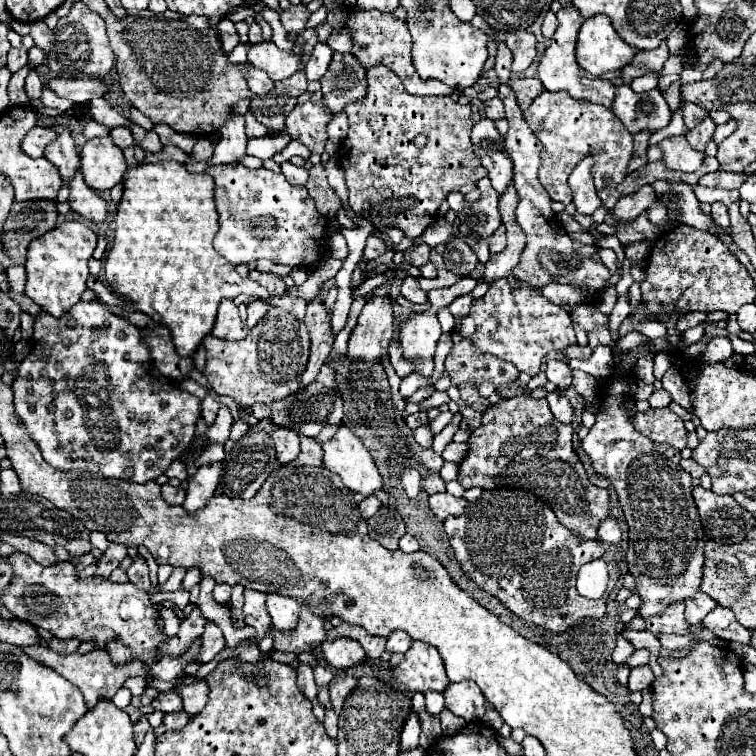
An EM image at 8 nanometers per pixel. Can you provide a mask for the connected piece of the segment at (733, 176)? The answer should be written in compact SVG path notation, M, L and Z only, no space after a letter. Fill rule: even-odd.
M715 171L711 175L705 175L699 185L703 187L723 187L723 189L739 189L739 185L747 179L745 173L727 173L727 171Z

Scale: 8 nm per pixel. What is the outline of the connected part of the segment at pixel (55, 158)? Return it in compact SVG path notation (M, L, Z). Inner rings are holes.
M53 125L51 129L57 133L57 139L45 147L45 159L51 161L59 169L63 181L69 183L71 175L79 169L79 155L75 151L75 143L67 127Z

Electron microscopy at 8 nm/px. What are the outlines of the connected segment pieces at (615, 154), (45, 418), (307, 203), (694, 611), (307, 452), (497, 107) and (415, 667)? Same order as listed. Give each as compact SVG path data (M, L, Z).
M543 91L533 103L523 111L523 119L541 141L541 165L539 179L551 199L565 205L571 203L571 189L567 187L567 177L587 155L593 157L591 175L597 189L617 187L625 179L625 169L633 153L633 135L615 119L615 115L603 107L587 101L577 101L569 93L549 93Z
M97 299L89 303L79 301L63 319L51 319L51 315L41 313L35 319L33 341L37 345L51 345L51 355L41 355L41 361L29 355L19 365L19 377L13 383L15 413L51 467L59 471L83 469L143 485L163 475L189 447L195 435L195 423L201 417L201 401L191 393L183 393L171 379L155 371L139 329L127 319L111 315Z
M241 163L211 165L211 167L205 169L205 173L211 175L213 181L215 181L215 203L217 203L217 211L219 211L219 215L221 215L221 229L219 229L219 233L217 233L217 237L215 237L215 249L217 249L227 261L231 261L233 265L241 265L241 263L247 263L247 265L249 265L249 263L255 263L257 259L263 257L263 259L279 259L281 265L305 267L305 265L309 265L309 253L321 253L321 251L325 249L325 239L329 239L329 233L327 233L327 227L325 227L323 223L327 223L327 219L317 213L315 201L309 197L307 189L305 189L305 187L295 187L295 185L291 185L291 183L283 177L283 173L273 173L273 171L263 169L263 167L261 167L261 169L247 169L247 167L243 167Z
M697 591L693 597L687 597L687 599L685 599L685 619L687 619L691 625L699 625L701 619L703 619L709 611L713 611L715 607L717 607L717 603L715 603L709 595Z
M301 437L301 453L295 461L291 461L291 465L301 467L301 465L315 465L321 467L323 463L323 449L319 443L315 443L315 439L311 437Z
M493 97L493 99L485 101L485 117L491 119L491 121L497 121L497 119L503 119L505 117L503 101L499 97Z
M413 641L409 651L403 655L403 661L393 669L395 679L399 679L409 691L443 691L449 679L445 675L443 659L437 655L437 649Z

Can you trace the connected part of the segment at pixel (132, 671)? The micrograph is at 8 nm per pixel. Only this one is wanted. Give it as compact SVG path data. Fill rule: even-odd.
M27 645L27 647L21 647L21 649L25 651L27 657L35 659L37 663L41 663L45 667L51 667L55 673L59 673L61 677L65 677L67 681L77 685L81 689L81 693L85 695L85 703L87 703L89 709L93 709L101 699L113 699L113 695L123 687L125 679L147 677L147 671L149 671L149 665L139 657L131 657L131 661L127 661L123 665L115 665L111 655L105 649L93 649L93 651L83 653L83 655L81 653L61 655L61 653L51 651L45 645Z

